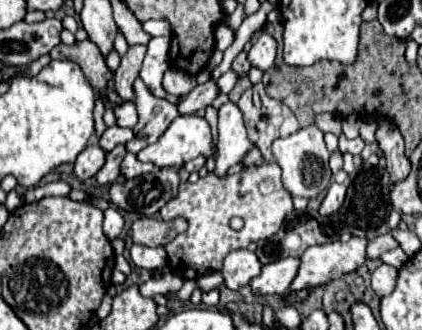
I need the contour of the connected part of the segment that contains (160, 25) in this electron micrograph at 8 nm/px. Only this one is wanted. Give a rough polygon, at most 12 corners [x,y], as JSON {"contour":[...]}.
{"contour":[[145,21],[143,31],[155,35],[169,35],[167,21]]}

